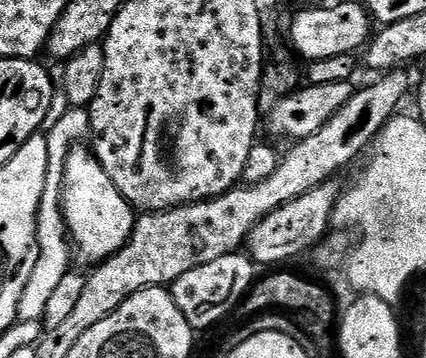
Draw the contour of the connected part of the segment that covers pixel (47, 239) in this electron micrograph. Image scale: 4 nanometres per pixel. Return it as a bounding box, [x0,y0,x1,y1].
[18,107,92,321]

